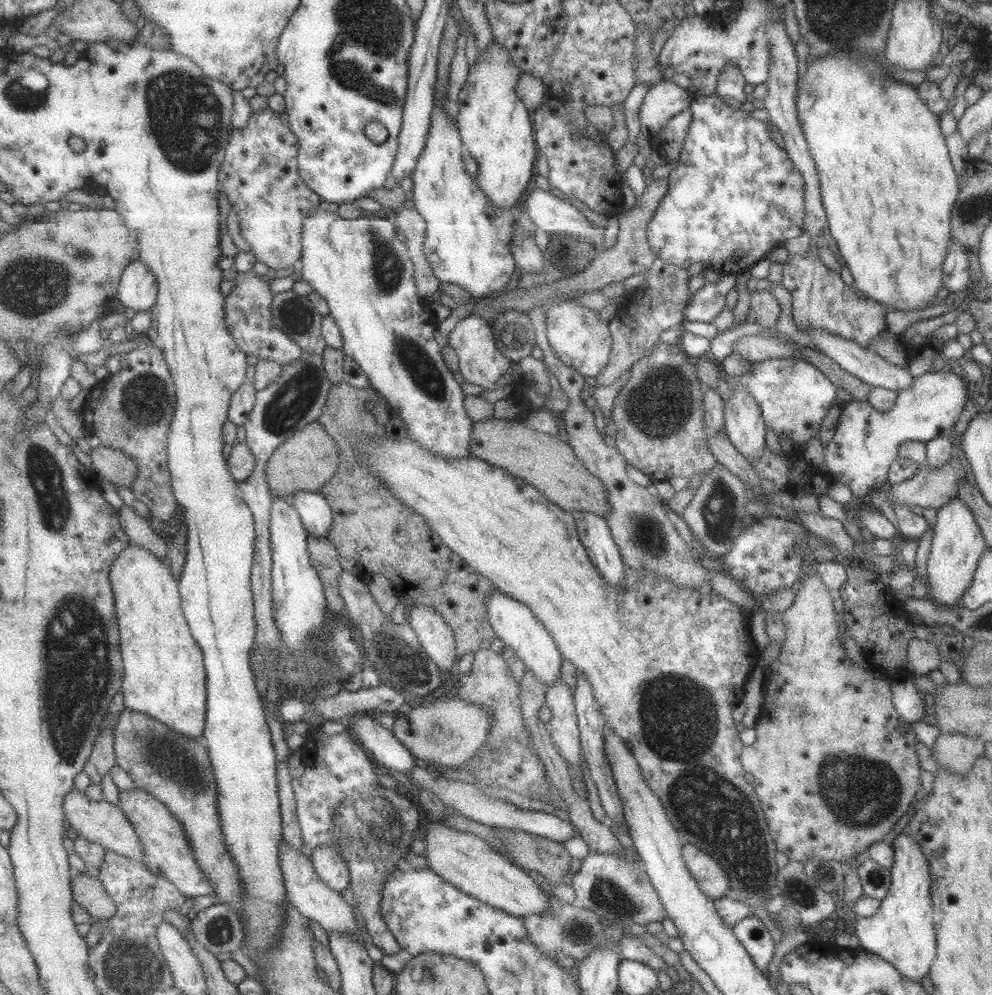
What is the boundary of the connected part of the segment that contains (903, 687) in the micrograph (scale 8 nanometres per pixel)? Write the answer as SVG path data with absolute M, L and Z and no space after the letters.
M894 684L891 687L892 702L900 720L904 723L914 723L924 717L924 702L926 695L918 692L916 684Z

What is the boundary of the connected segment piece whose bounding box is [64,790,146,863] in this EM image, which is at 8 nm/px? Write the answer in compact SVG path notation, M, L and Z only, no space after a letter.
M74 790L64 804L67 810L67 818L72 828L78 830L82 837L104 845L108 851L120 852L124 856L130 856L136 862L146 863L146 847L144 841L136 829L136 825L128 818L126 811L120 805L112 802L92 800L84 792Z

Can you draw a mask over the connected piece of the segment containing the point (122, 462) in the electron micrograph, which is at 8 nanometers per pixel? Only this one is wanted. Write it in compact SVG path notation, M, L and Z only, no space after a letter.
M104 444L92 450L91 455L93 468L99 472L102 479L132 490L134 482L140 476L140 463L134 457Z

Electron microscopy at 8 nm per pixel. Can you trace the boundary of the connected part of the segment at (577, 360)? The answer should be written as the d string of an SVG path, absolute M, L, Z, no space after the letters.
M559 300L548 314L548 335L556 353L568 366L572 366L587 380L592 381L611 360L614 342L609 324L598 319L598 312L577 306L576 302L572 301Z

